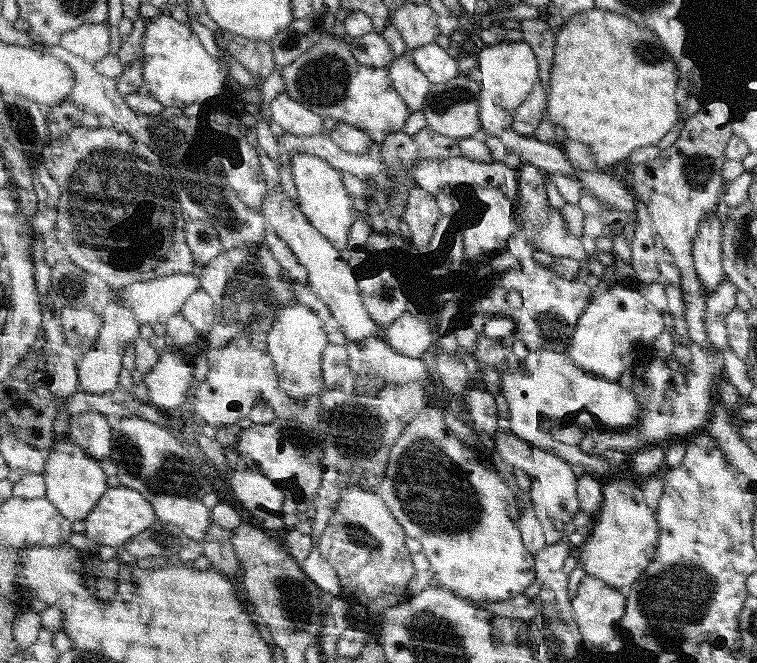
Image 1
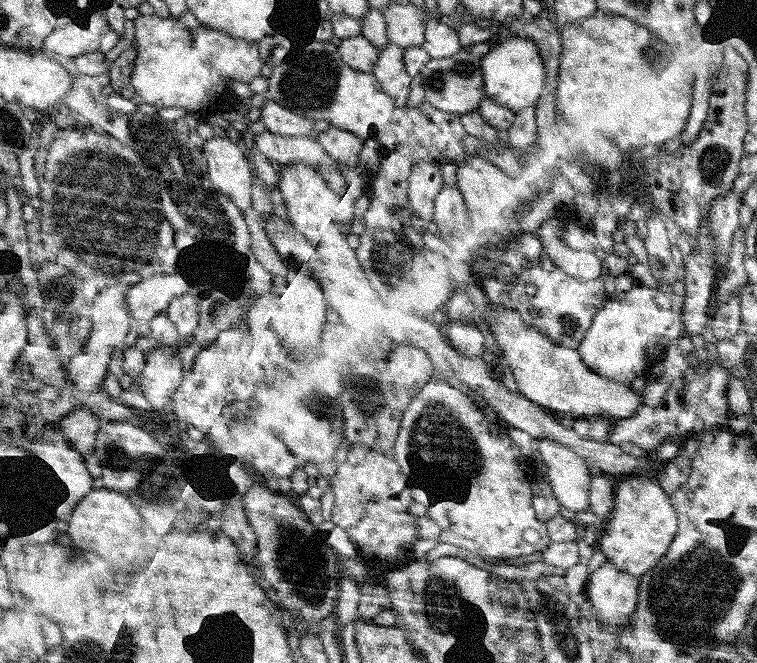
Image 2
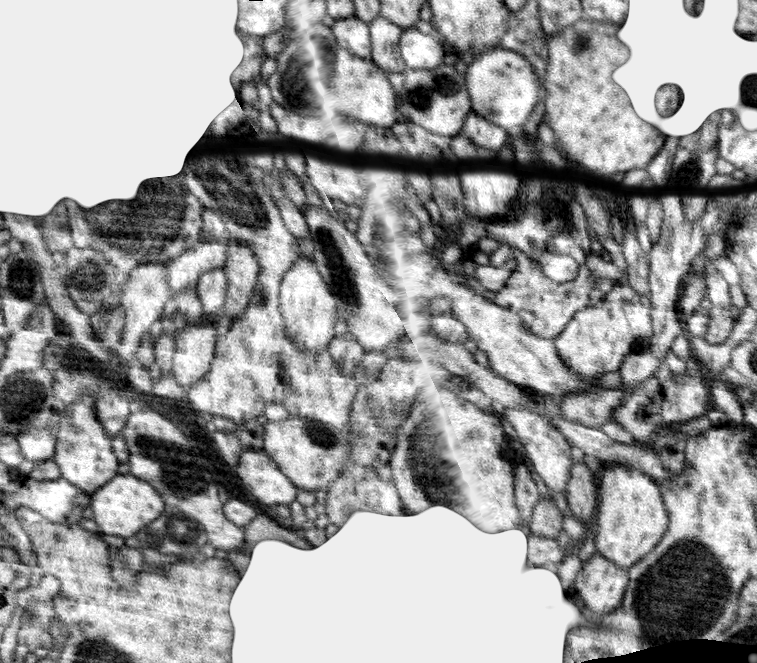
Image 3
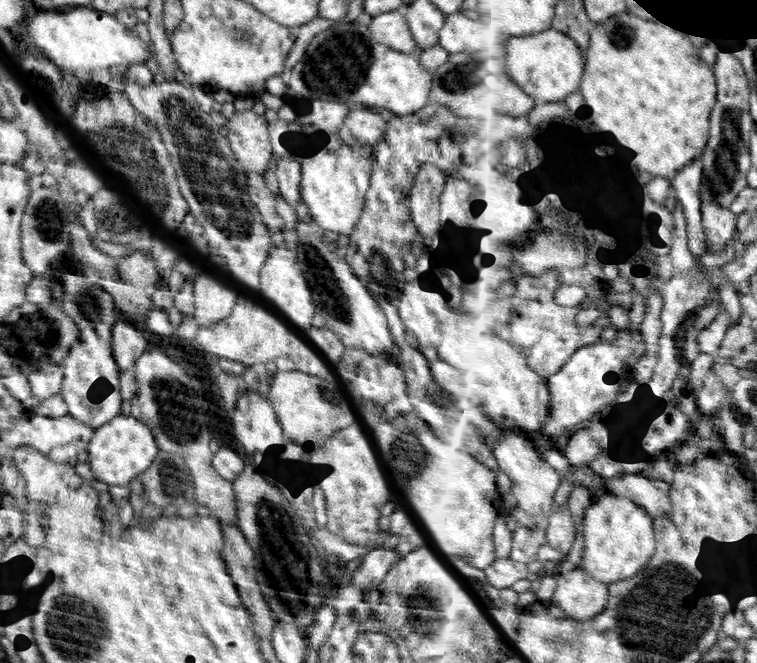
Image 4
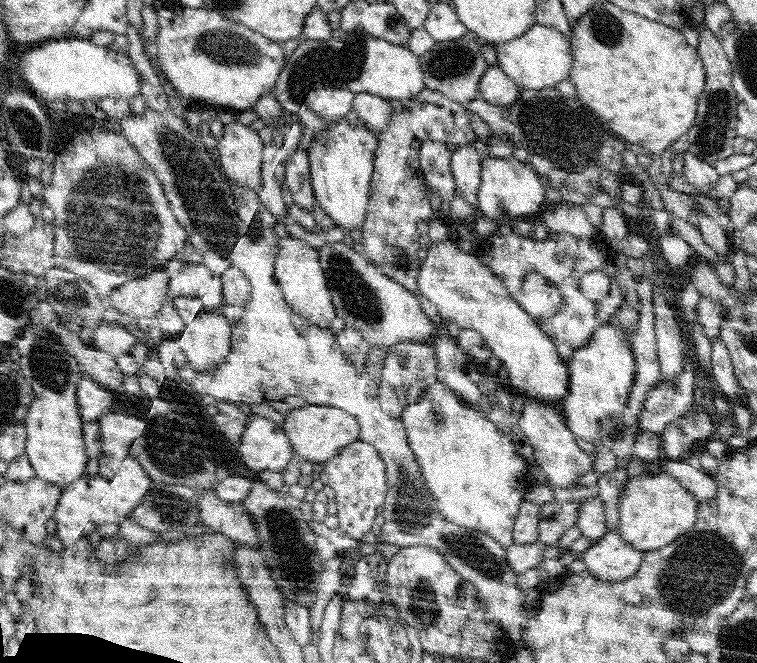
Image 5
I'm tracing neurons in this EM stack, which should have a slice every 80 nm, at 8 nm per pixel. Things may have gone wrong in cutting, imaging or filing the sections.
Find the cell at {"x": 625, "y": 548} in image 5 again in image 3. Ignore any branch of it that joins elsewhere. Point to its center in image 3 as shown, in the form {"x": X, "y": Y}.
{"x": 603, "y": 587}

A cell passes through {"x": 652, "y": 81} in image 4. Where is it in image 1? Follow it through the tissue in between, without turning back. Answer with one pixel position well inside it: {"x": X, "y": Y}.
{"x": 614, "y": 85}

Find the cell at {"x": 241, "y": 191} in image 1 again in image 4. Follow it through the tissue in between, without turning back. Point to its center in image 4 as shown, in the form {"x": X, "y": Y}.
{"x": 248, "y": 133}

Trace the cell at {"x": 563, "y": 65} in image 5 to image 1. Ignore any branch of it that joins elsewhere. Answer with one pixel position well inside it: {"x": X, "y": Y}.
{"x": 507, "y": 74}

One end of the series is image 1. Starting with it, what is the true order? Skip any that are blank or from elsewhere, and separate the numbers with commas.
1, 2, 3, 4, 5

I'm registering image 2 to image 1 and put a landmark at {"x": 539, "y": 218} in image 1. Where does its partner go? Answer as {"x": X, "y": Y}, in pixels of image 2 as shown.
{"x": 553, "y": 214}

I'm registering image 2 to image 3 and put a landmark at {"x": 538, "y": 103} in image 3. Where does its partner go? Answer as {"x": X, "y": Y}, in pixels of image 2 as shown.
{"x": 552, "y": 84}

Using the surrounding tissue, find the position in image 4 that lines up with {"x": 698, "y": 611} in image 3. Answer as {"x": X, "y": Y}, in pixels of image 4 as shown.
{"x": 679, "y": 639}

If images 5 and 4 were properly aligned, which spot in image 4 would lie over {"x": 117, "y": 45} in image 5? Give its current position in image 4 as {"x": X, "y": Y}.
{"x": 140, "y": 20}

